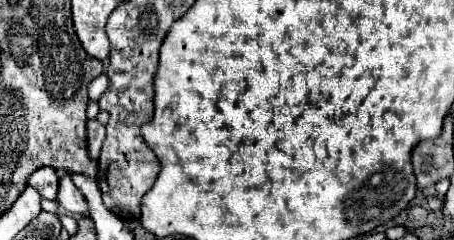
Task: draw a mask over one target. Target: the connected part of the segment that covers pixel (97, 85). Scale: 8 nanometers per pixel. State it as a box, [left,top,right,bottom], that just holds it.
[89,74,109,102]

